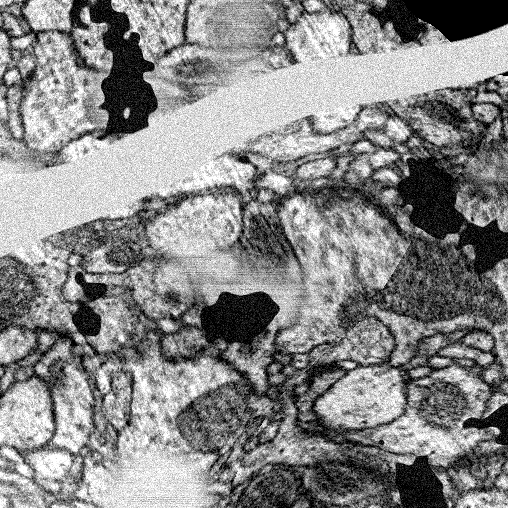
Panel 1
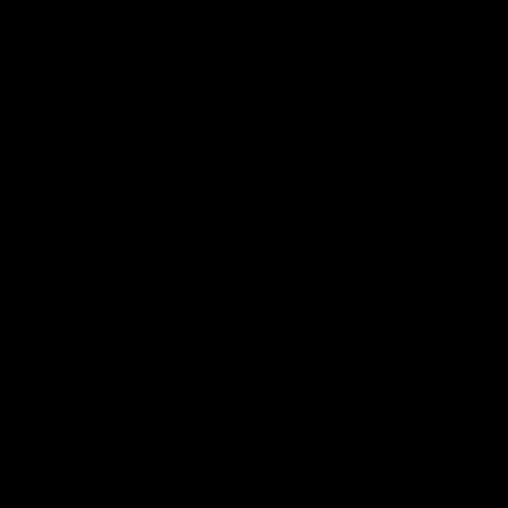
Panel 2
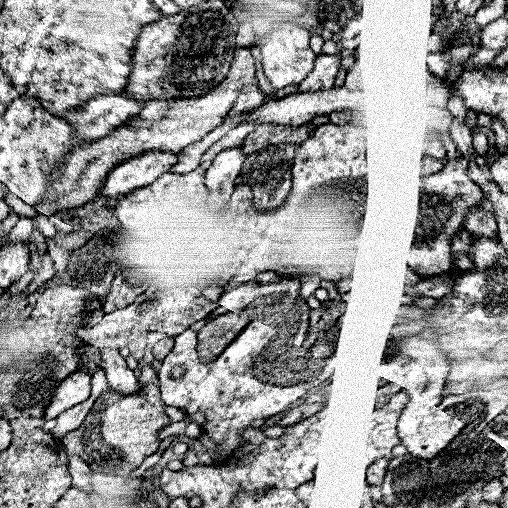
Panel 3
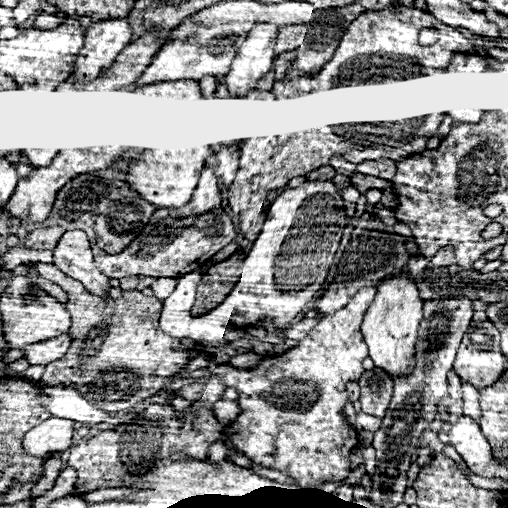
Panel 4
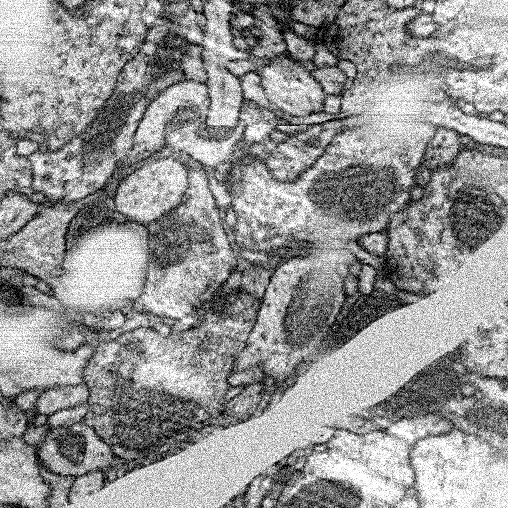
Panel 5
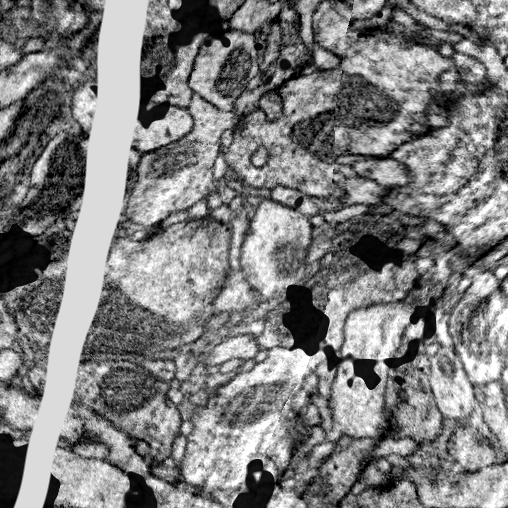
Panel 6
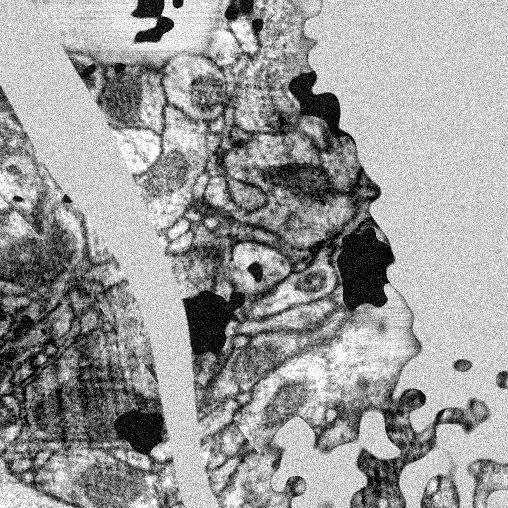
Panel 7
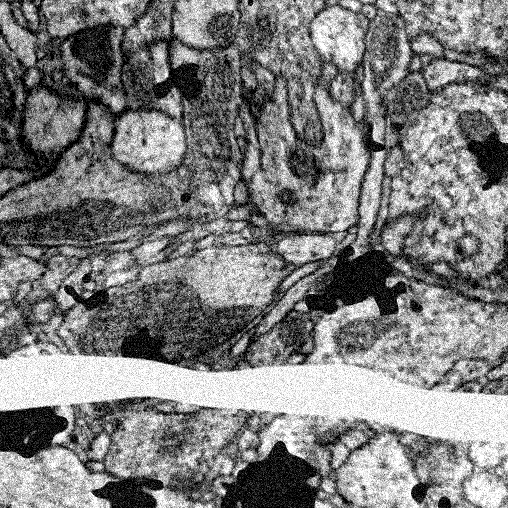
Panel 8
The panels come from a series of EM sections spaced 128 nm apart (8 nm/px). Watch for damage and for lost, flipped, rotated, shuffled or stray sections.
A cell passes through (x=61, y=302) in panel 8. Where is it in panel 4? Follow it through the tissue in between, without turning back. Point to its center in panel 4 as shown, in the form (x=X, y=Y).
(x=44, y=353)

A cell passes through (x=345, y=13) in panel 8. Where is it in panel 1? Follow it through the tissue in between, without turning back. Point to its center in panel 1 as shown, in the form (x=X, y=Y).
(x=320, y=44)

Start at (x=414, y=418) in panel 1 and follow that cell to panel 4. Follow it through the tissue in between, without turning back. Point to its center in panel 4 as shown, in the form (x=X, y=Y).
(x=443, y=193)

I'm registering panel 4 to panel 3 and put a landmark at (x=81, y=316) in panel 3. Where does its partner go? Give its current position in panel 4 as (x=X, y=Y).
(x=65, y=249)

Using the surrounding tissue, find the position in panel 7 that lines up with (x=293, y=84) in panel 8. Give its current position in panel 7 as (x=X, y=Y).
(x=269, y=133)

